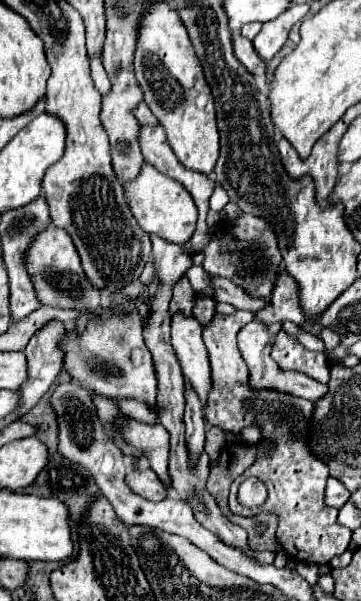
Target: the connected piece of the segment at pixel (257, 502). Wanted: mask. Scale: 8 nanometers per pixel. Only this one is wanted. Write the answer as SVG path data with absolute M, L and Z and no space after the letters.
M247 478L245 482L241 482L239 486L239 502L247 508L255 508L261 506L267 498L267 488L261 480L257 478Z

